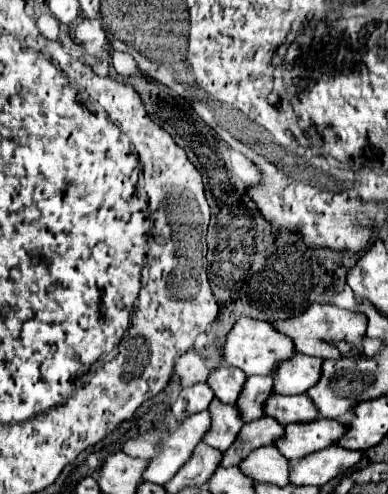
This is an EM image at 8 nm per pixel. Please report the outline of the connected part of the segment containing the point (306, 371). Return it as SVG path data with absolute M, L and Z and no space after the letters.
M298 354L296 358L290 358L276 370L272 376L276 380L276 392L278 394L304 394L312 386L316 386L322 378L322 358Z

